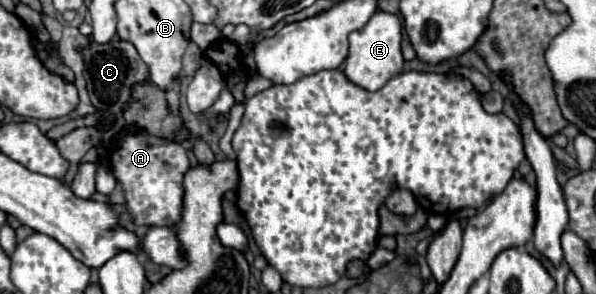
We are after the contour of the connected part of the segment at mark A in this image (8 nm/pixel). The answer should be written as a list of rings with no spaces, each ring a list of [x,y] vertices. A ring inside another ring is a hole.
[[[146,131],[126,135],[110,149],[110,171],[124,191],[124,205],[136,225],[170,227],[182,213],[182,175],[190,167],[186,149],[170,139],[154,137]]]

